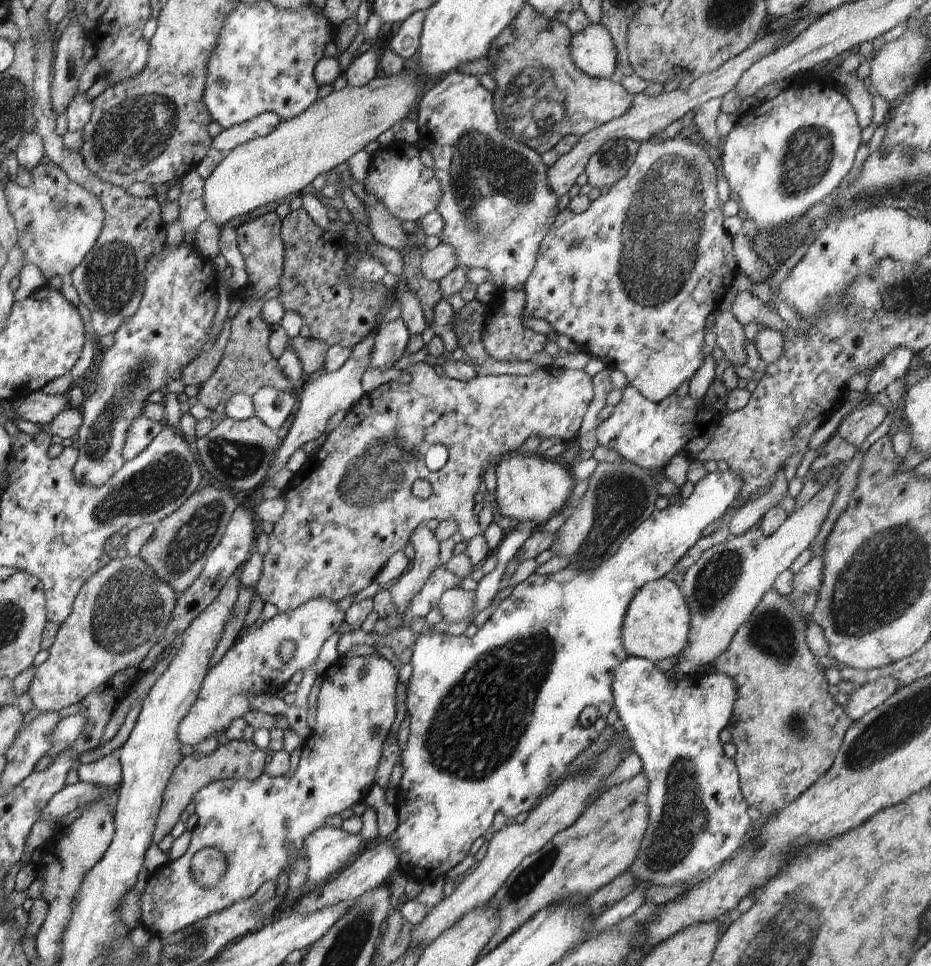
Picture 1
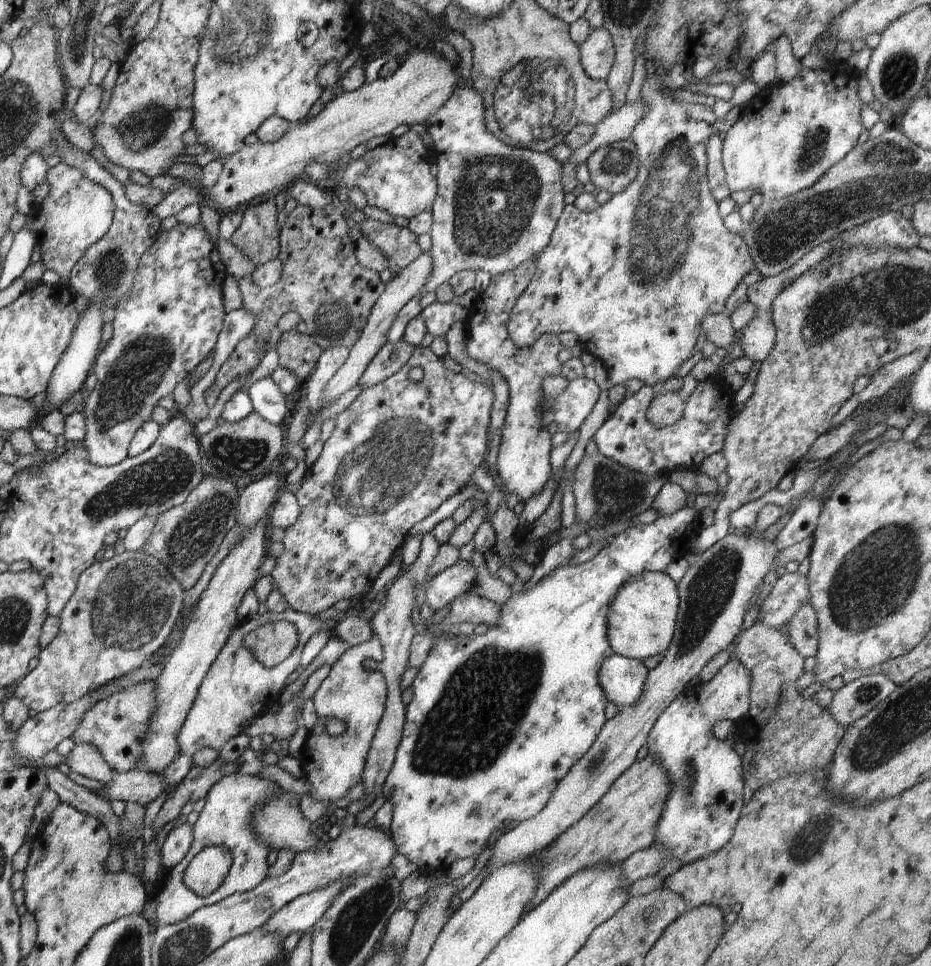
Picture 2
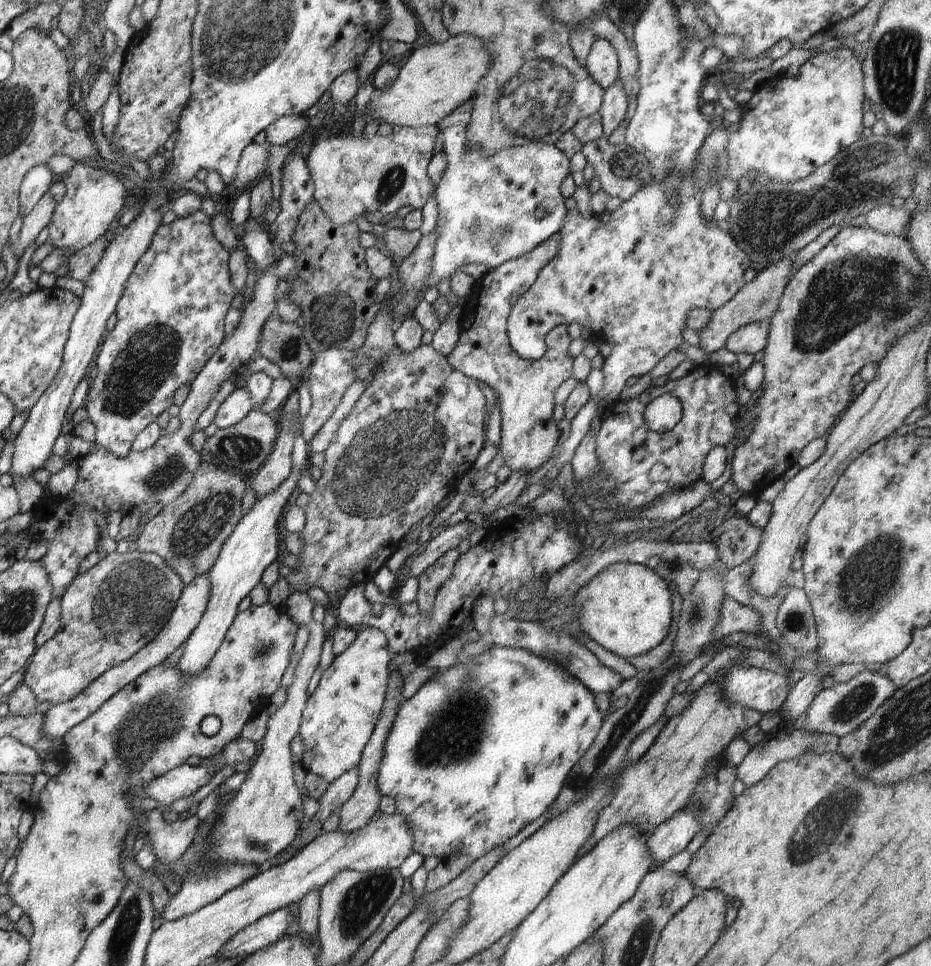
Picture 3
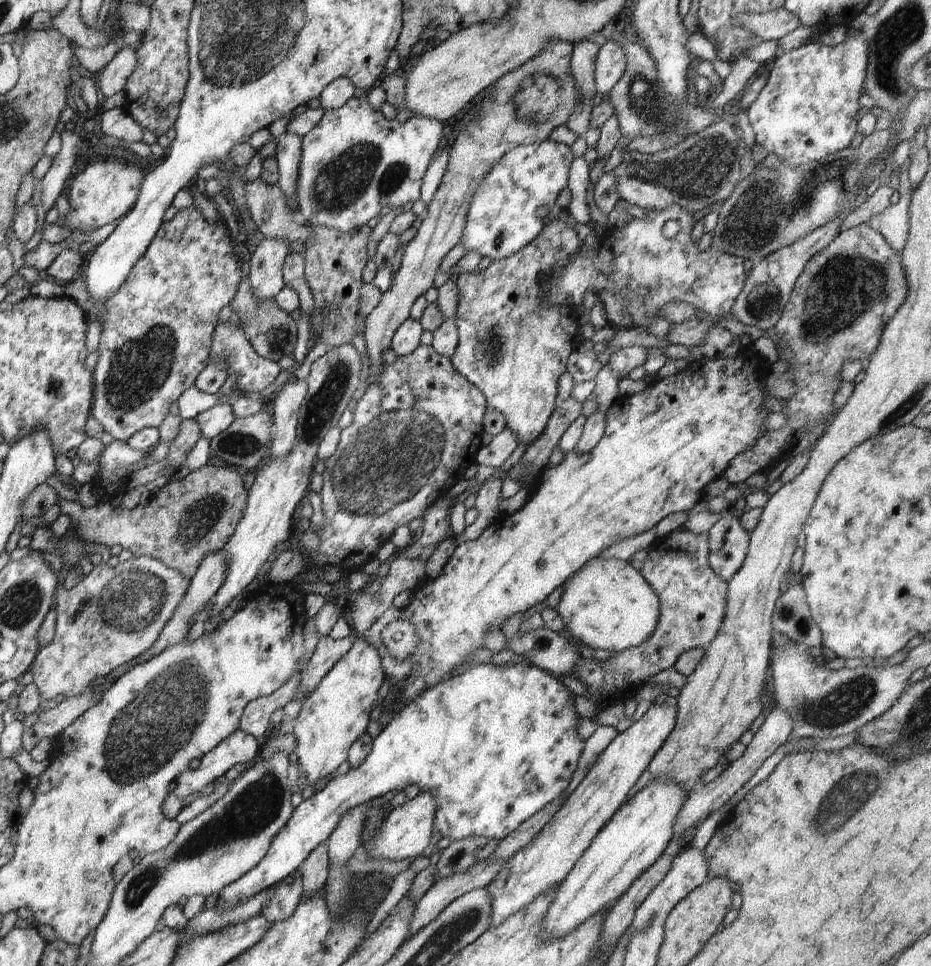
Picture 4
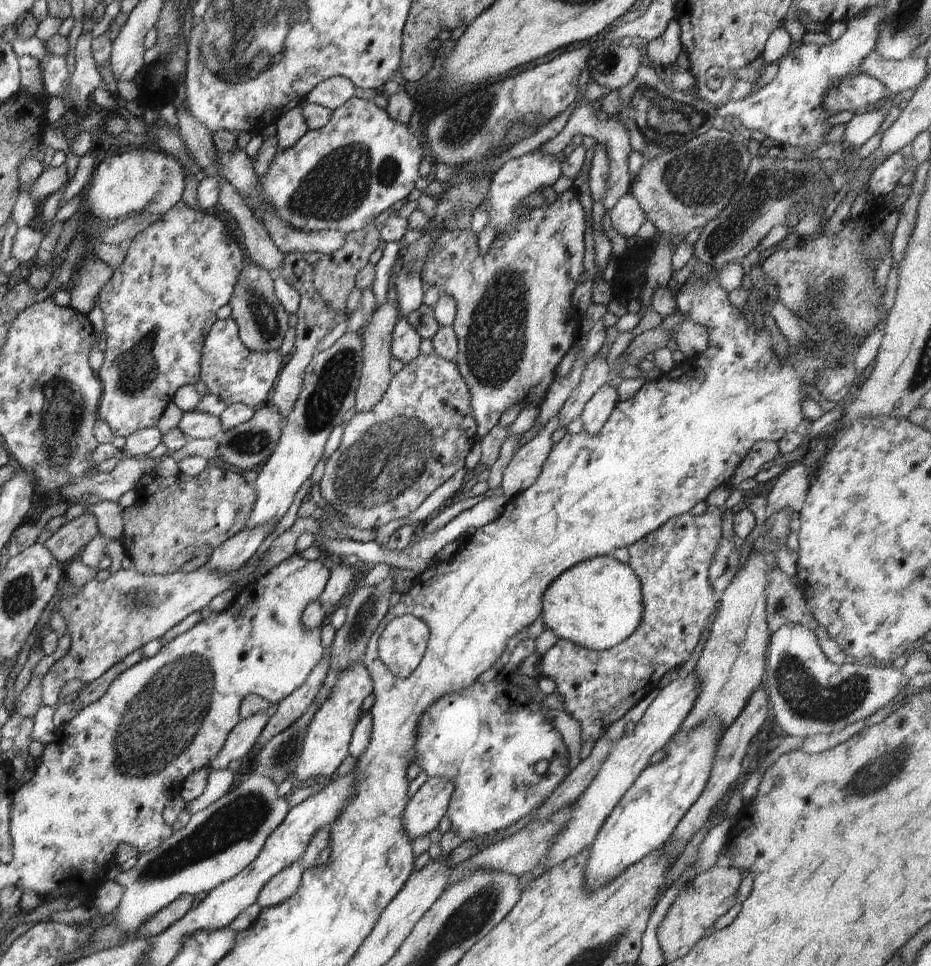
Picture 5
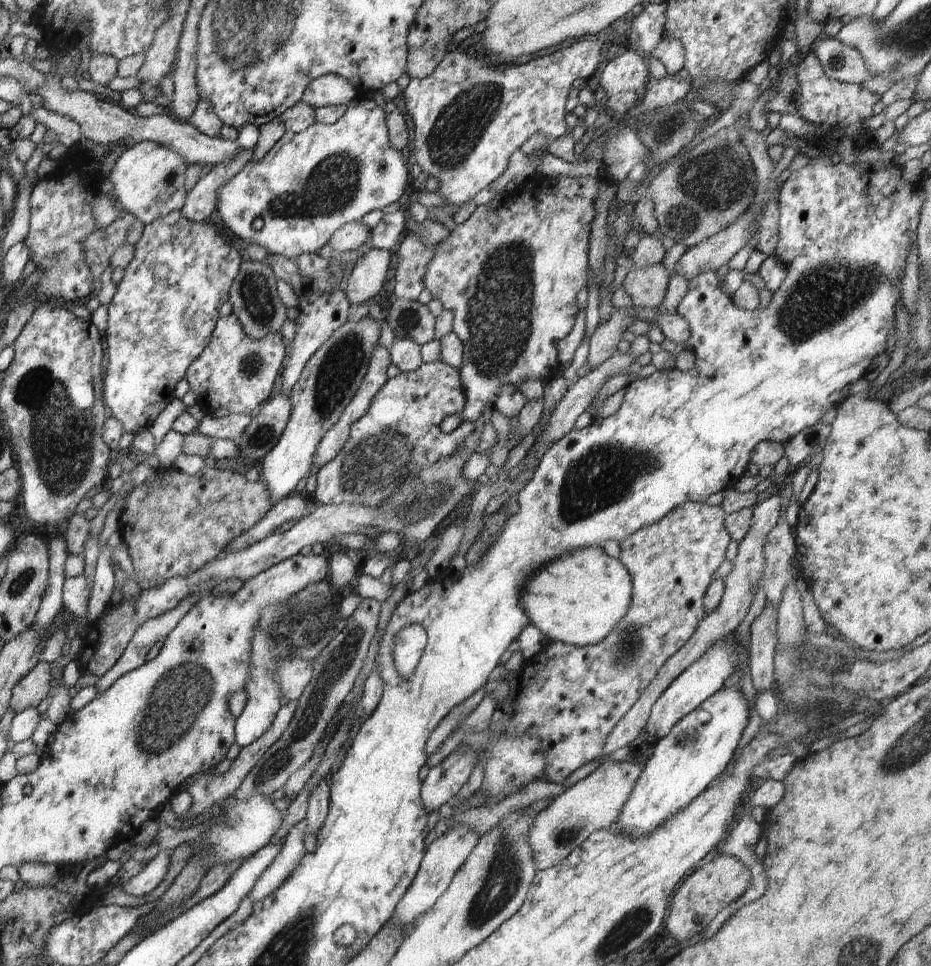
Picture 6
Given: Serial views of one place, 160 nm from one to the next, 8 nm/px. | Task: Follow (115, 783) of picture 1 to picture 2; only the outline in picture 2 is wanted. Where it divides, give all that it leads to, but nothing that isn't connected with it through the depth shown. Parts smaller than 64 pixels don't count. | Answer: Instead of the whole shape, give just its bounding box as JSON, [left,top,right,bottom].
[71,681,155,773]

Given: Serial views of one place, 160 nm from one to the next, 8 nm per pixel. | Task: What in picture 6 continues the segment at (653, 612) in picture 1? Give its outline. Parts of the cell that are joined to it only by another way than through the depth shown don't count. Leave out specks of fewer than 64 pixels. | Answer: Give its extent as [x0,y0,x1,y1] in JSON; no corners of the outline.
[521,547,633,647]

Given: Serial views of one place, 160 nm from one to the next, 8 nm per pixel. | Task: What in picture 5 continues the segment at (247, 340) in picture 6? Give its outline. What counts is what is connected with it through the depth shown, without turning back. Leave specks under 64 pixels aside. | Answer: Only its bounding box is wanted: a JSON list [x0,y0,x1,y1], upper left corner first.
[199,317,285,408]

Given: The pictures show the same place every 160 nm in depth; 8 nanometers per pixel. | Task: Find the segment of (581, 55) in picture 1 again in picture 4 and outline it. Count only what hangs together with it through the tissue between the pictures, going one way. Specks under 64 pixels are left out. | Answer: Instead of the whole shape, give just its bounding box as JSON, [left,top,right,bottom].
[595,41,626,98]

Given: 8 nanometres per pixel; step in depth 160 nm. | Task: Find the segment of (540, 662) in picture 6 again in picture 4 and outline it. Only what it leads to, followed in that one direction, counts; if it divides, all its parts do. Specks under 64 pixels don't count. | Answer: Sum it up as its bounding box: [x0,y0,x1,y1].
[573,526,727,710]

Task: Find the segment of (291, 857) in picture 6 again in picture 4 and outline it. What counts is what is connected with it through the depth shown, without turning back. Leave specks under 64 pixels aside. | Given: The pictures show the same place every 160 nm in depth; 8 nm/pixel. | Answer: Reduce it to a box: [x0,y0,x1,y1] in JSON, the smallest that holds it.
[262,874,303,922]

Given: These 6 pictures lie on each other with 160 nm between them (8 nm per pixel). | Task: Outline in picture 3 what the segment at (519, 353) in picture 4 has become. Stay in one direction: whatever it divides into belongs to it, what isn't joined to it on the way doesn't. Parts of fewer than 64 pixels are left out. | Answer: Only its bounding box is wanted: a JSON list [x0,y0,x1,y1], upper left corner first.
[447,233,573,473]

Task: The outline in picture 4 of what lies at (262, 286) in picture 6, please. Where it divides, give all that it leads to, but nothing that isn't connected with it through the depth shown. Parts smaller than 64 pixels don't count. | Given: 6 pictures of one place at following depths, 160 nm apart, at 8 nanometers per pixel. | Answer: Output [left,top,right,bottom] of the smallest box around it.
[229,271,298,362]

